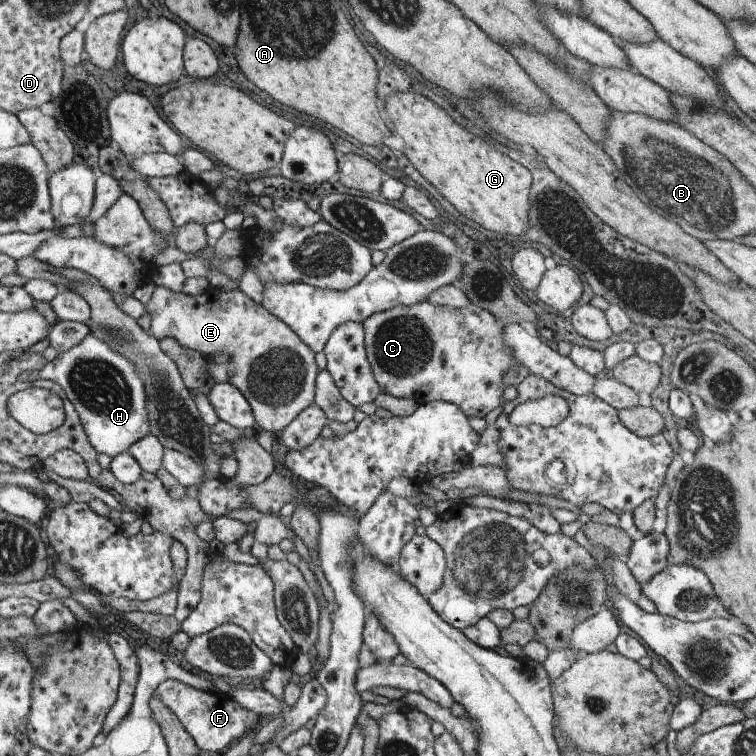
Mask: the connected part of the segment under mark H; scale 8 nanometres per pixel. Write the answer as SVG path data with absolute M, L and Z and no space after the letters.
M87 335L77 346L62 352L40 370L24 372L20 380L48 379L66 391L82 420L88 441L100 454L114 459L151 433L147 390L135 364L96 335Z

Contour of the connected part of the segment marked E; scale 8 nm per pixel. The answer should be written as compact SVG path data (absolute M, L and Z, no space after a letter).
M156 286L151 302L145 308L151 317L152 335L158 341L171 337L182 347L204 356L229 355L229 383L238 388L250 402L256 418L255 431L280 435L304 410L314 405L318 376L314 351L284 322L239 289L226 291L210 286L202 295L186 295Z

